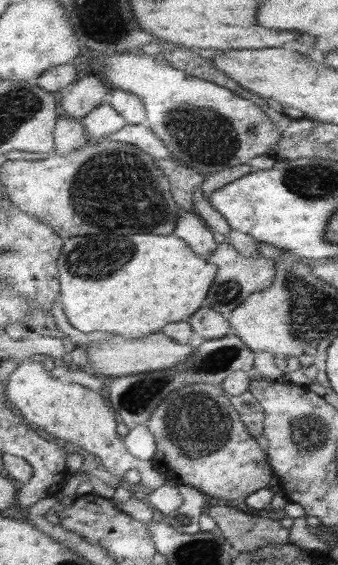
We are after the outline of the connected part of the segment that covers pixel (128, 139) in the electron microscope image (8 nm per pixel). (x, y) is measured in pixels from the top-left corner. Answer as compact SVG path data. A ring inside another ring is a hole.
M127 124L116 134L108 135L105 139L117 139L123 143L131 143L143 149L156 159L175 159L170 147L146 124Z

